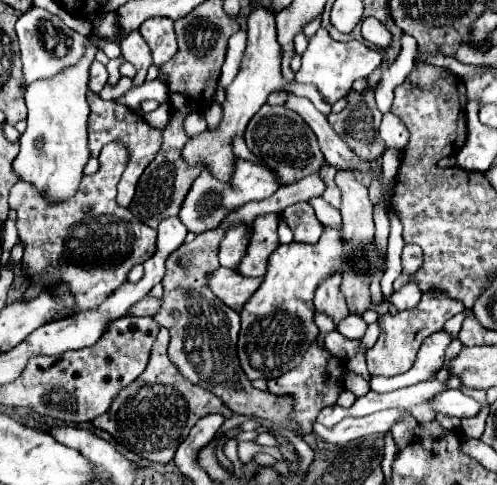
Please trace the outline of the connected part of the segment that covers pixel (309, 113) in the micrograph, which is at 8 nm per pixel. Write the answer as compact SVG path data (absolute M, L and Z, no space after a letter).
M277 90L277 92L285 92L285 108L291 108L293 112L297 112L315 132L321 152L329 164L333 164L337 170L367 170L369 168L369 162L357 158L351 152L351 148L333 132L327 118L313 106L311 100L295 96L289 90Z

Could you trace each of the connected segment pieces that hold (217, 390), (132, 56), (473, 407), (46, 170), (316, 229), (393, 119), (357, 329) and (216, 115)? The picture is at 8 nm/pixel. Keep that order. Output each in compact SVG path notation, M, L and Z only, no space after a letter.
M219 224L213 230L201 232L193 242L179 246L167 260L167 272L163 278L163 306L161 310L155 314L155 320L169 330L171 334L171 342L169 342L169 358L173 360L173 364L183 372L185 378L189 378L193 384L209 390L211 394L215 394L229 410L233 410L235 414L243 414L247 418L259 418L259 420L267 420L273 424L279 424L283 428L287 428L289 432L295 432L299 438L305 438L303 430L299 428L299 424L295 424L295 418L291 416L293 412L293 400L291 396L275 396L267 390L257 390L251 380L247 380L245 372L239 366L239 358L237 358L237 334L239 334L239 314L231 308L227 308L227 304L223 304L213 292L211 288L207 288L207 276L211 272L215 272L219 268L219 258L217 258L217 248L223 240L223 234L227 232L229 226Z
M139 30L123 38L121 54L127 62L131 62L137 68L137 76L133 78L133 84L135 86L143 84L147 76L147 68L151 66L151 50L147 48L147 42L143 40L143 36L139 36Z
M451 388L439 392L439 396L435 396L435 400L431 402L431 408L435 408L437 414L447 414L457 418L469 418L481 410L481 406L473 398L465 396L461 390L451 390Z
M91 42L87 44L85 56L79 64L63 70L51 80L35 80L25 94L25 104L29 110L27 130L21 134L21 150L13 160L13 172L19 180L35 186L49 202L69 200L83 178L83 168L89 160L87 148L87 118L89 104L85 100L87 92L87 72L99 48Z
M299 202L299 204L285 208L281 212L281 216L287 222L287 226L293 230L295 240L299 240L299 242L317 242L319 240L323 226L319 224L313 208L307 202Z
M391 112L383 114L381 126L379 126L379 136L387 148L403 148L407 144L407 128L405 124Z
M347 316L341 324L339 324L339 332L347 338L363 338L363 334L367 332L367 324L361 316Z
M213 102L213 104L207 108L207 112L205 112L205 120L207 120L207 126L209 126L211 130L217 128L217 126L221 124L221 120L223 120L223 108L221 108L221 104Z

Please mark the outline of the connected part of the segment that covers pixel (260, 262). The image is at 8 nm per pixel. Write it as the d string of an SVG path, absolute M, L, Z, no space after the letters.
M275 213L258 216L255 219L255 230L243 260L239 262L237 272L243 276L265 276L267 260L273 250L279 246L278 216Z

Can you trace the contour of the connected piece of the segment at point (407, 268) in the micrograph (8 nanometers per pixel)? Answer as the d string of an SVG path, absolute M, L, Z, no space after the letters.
M405 244L403 254L401 254L401 264L403 264L403 274L413 274L423 262L423 252L415 244Z

